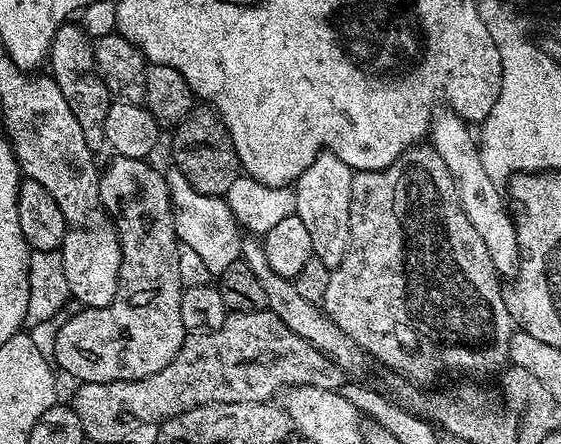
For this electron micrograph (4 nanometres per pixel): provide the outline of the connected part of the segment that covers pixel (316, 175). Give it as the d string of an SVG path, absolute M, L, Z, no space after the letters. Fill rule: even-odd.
M321 150L314 155L311 166L307 166L307 170L303 170L303 174L295 181L295 214L303 226L307 226L307 234L311 234L315 259L330 270L337 268L339 262L343 262L343 254L347 254L353 173L354 169L349 168L347 162L343 162L331 150Z

